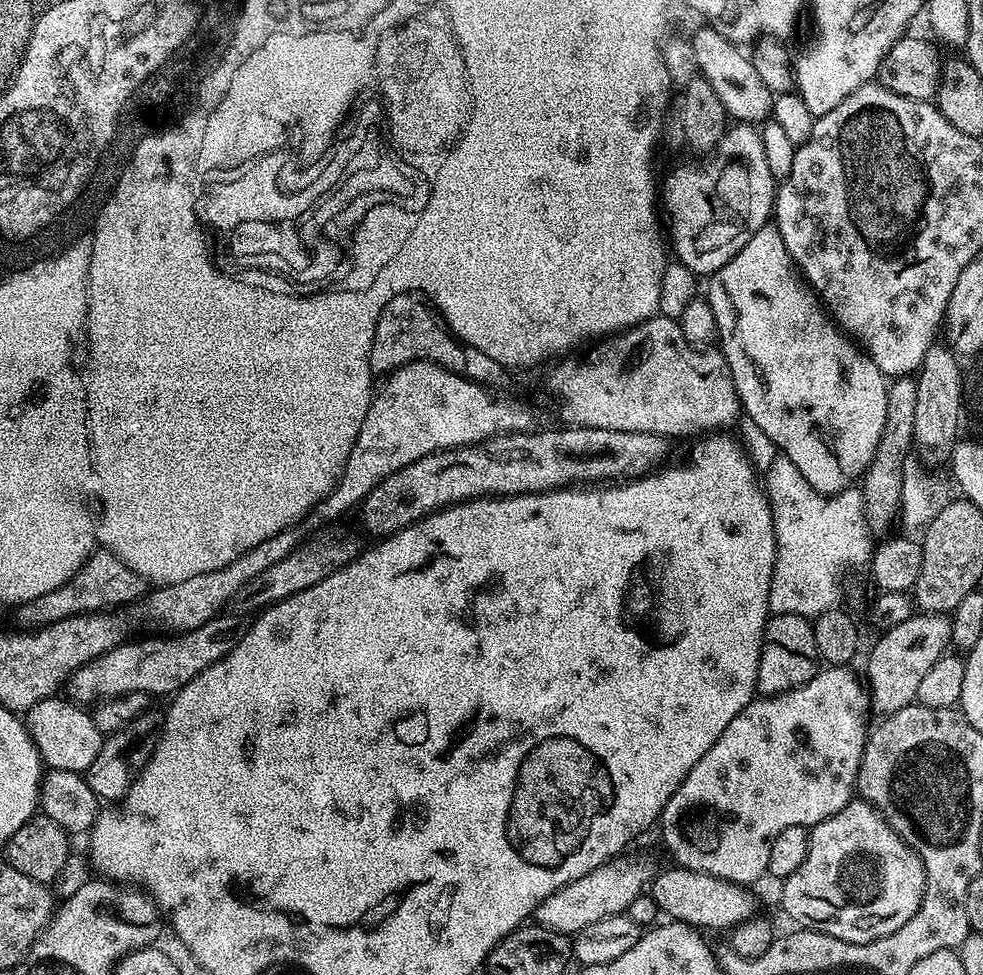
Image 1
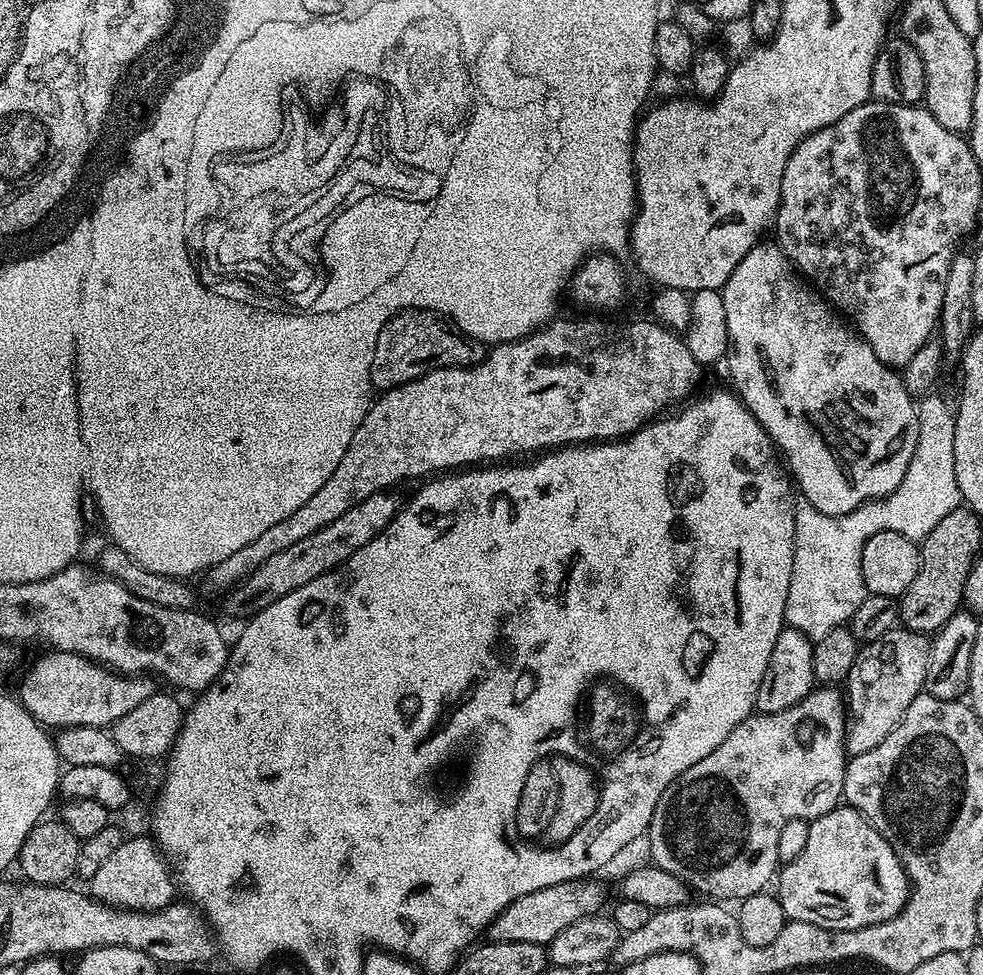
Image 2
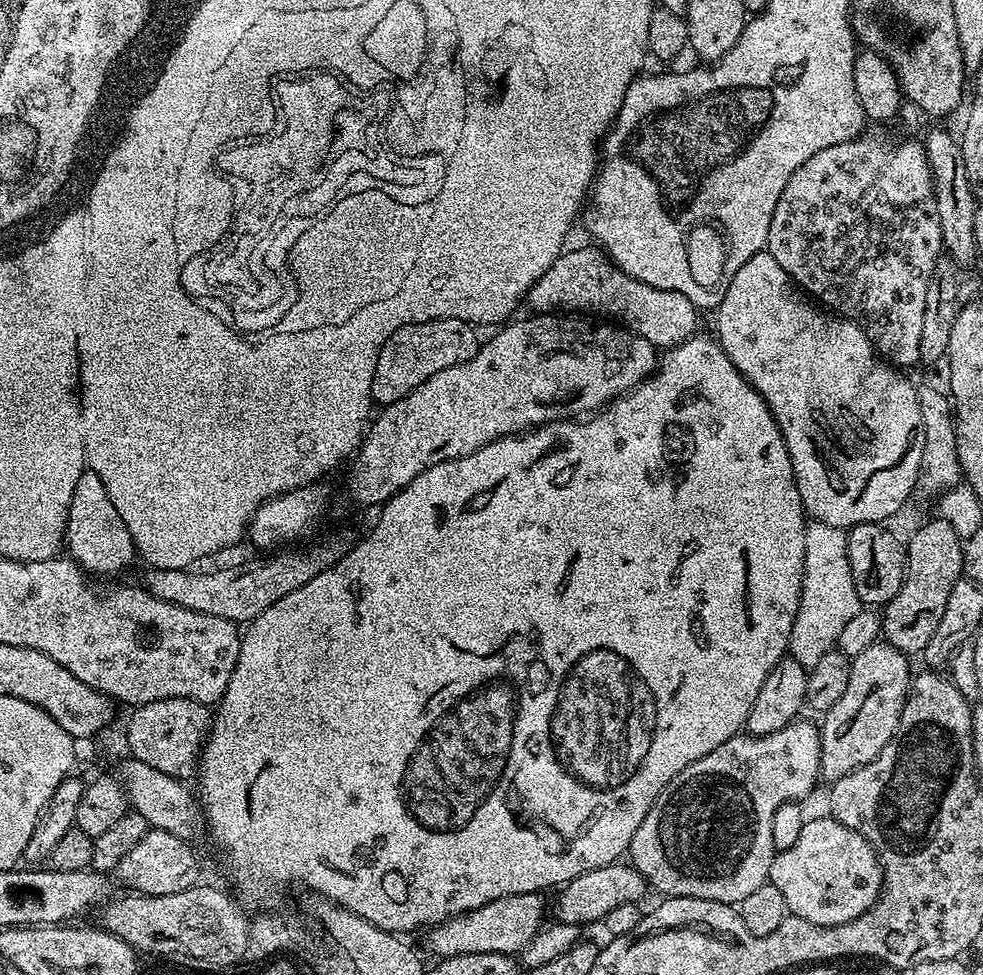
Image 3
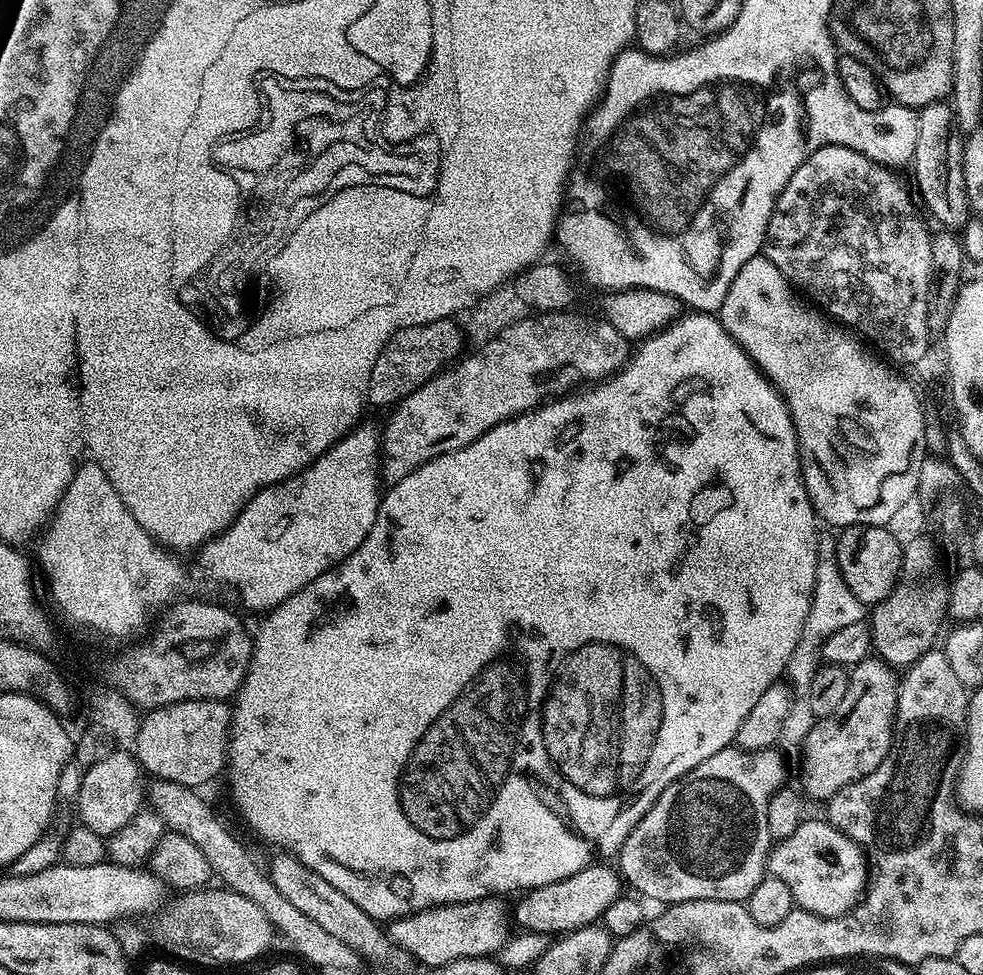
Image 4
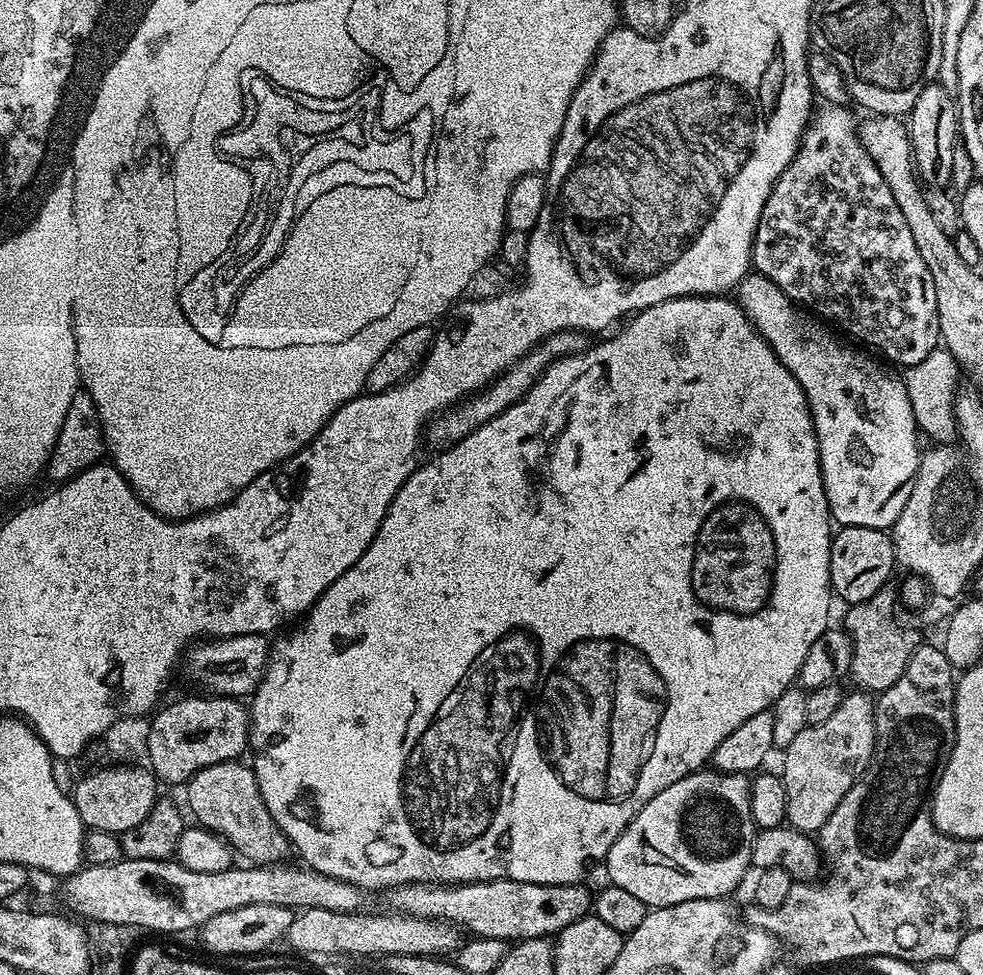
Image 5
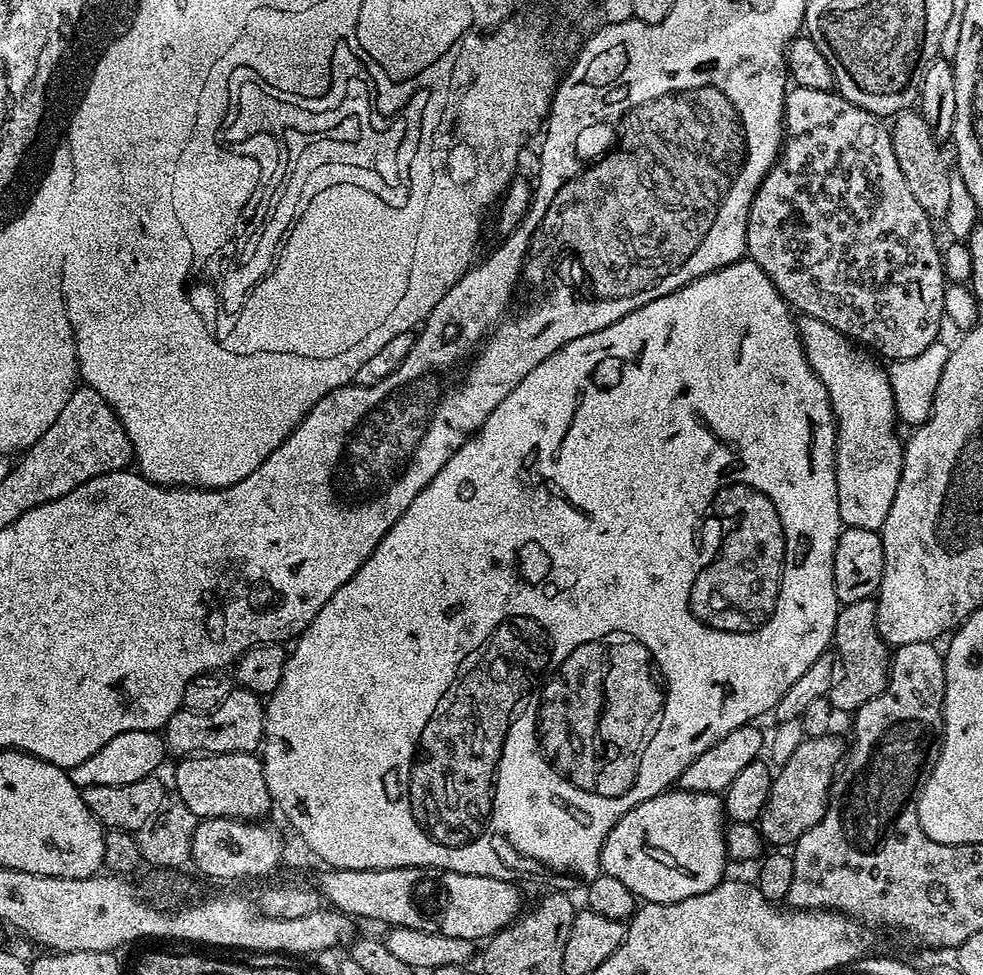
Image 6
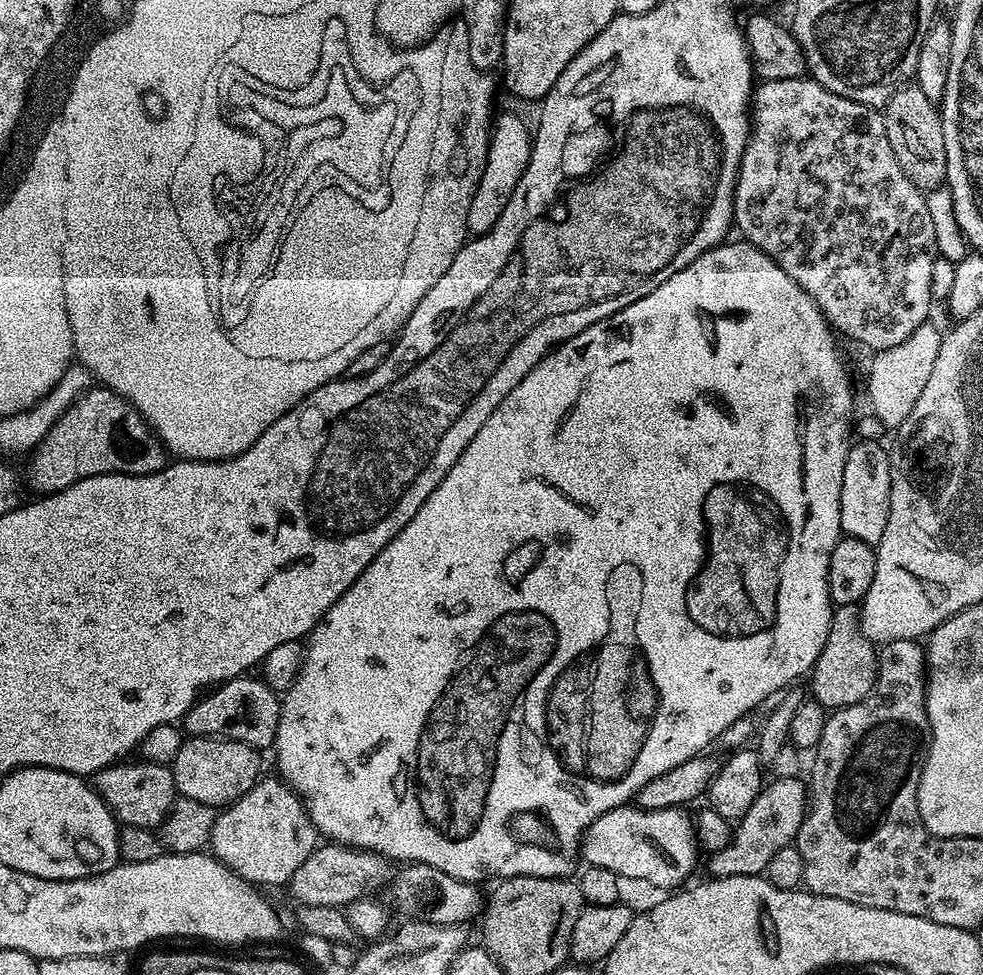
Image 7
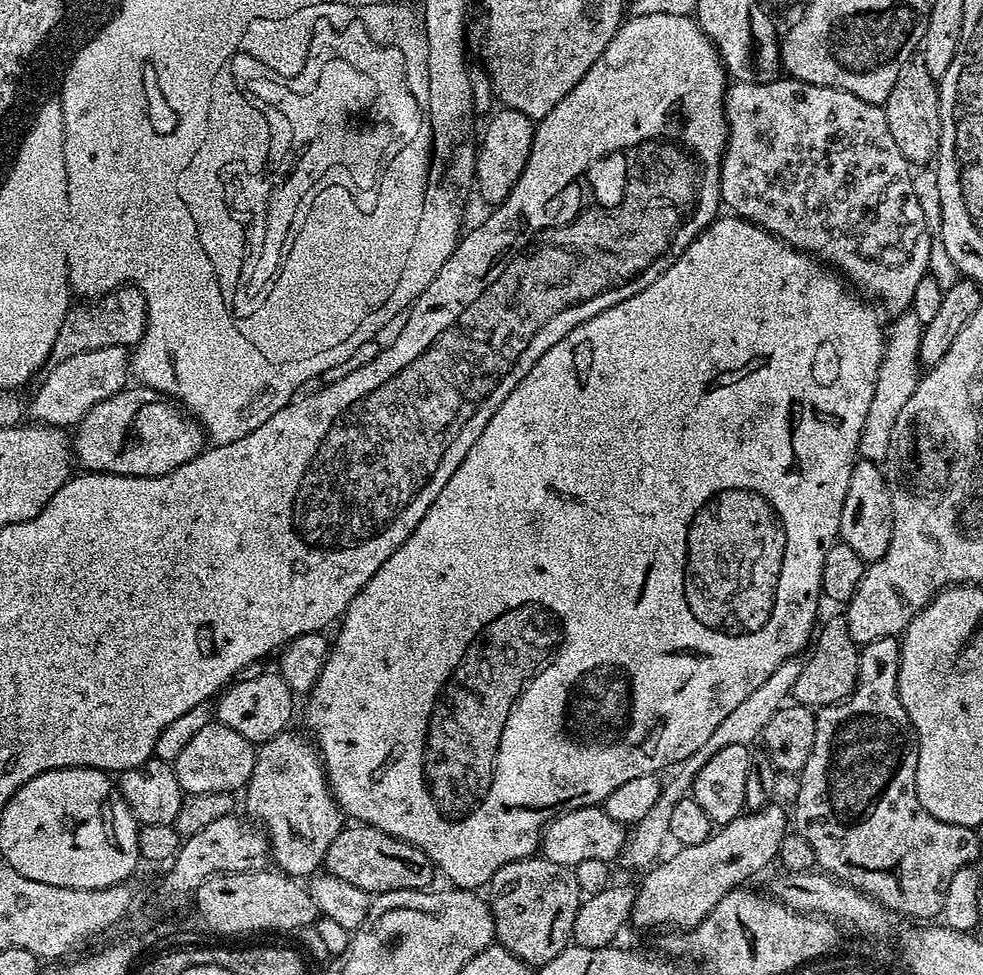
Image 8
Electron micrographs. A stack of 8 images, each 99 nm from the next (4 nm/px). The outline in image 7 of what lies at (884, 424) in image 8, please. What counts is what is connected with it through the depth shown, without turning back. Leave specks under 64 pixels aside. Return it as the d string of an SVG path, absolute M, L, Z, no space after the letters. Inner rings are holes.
M925 322L922 326L918 326L918 330L914 330L914 334L910 334L910 338L906 338L906 342L898 342L898 346L890 346L873 355L872 365L868 368L868 404L872 407L873 414L889 430L899 428L902 422L906 422L906 414L910 414L910 410L914 410L914 402L918 402L918 394L922 394L922 390L930 378L930 370L934 370L941 339L941 329L936 329L932 322Z

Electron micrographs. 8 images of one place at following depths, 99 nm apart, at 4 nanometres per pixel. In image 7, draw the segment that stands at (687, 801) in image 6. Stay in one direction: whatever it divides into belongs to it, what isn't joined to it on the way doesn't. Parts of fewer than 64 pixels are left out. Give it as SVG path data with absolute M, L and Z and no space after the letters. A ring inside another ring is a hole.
M625 806L606 810L606 814L584 831L583 863L610 870L625 881L645 880L656 888L679 889L687 881L684 879L695 870L698 853L693 817L684 812L687 811L683 807L646 810L639 806Z

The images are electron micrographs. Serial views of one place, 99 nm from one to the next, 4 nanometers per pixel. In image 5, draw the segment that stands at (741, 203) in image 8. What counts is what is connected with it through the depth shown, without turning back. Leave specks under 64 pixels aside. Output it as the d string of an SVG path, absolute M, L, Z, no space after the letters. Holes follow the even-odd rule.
M848 106L825 107L823 109L825 112L821 116L819 113L815 117L814 123L800 139L800 149L794 154L790 166L786 166L786 170L782 170L774 190L770 190L770 198L766 198L766 206L762 206L762 218L758 218L758 230L754 234L752 243L751 267L759 275L770 278L770 282L774 282L774 286L781 288L797 305L803 306L805 309L813 308L817 312L813 312L817 317L823 318L825 321L833 320L837 324L837 326L835 325L837 329L845 328L850 335L857 336L861 340L861 342L859 341L861 345L869 344L869 346L864 346L869 349L877 348L881 352L881 354L879 353L881 357L889 356L894 363L901 364L901 366L917 364L922 362L922 358L926 358L926 354L930 354L941 343L934 278L930 278L930 270L926 266L926 262L922 262L922 254L918 254L918 246L914 246L910 226L906 226L906 218L902 218L902 210L898 210L898 202L894 202L894 194L890 190L890 186L886 186L886 178L882 178L878 166L874 166L870 154L866 154L866 150L862 146L858 120L852 117L850 109L851 107Z

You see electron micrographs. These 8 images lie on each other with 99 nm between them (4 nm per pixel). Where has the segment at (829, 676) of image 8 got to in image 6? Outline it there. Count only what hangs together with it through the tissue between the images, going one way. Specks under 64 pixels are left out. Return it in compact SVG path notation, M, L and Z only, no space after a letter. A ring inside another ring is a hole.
M869 598L850 602L841 607L834 634L832 635L834 655L838 665L838 675L832 688L828 691L828 701L837 713L855 713L870 698L882 694L888 685L888 669L890 667L890 648L878 634L876 629L876 600Z

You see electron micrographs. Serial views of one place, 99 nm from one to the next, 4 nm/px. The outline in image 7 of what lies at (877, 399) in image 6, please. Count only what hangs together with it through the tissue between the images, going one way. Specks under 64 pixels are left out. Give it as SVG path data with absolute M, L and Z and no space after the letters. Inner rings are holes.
M853 443L848 450L846 470L842 474L842 498L840 499L840 531L862 542L875 546L886 530L886 518L890 514L890 462L889 453L876 444Z

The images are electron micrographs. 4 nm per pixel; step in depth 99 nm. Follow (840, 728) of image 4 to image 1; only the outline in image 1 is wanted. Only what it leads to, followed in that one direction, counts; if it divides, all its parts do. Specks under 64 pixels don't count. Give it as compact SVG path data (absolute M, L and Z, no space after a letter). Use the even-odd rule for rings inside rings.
M914 614L906 618L906 622L894 626L894 630L883 633L868 656L866 691L870 697L871 711L880 712L879 715L885 717L913 703L918 685L926 678L930 666L945 655L944 647L949 647L951 638L952 625L944 614Z

